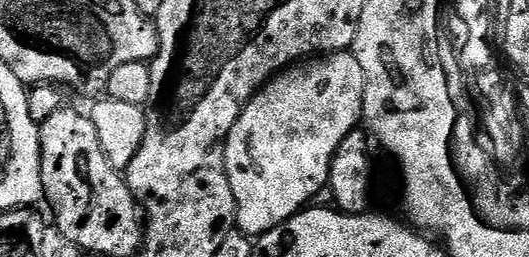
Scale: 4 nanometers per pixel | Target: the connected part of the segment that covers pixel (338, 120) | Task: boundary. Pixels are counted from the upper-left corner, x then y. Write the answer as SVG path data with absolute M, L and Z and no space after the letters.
M342 51L340 53L331 53L318 56L316 59L305 59L300 63L294 63L281 70L280 73L269 78L264 85L258 89L257 94L249 100L244 109L241 110L239 119L231 127L229 138L225 140L225 170L227 179L231 183L231 191L235 195L235 207L237 215L235 218L236 228L242 229L245 233L250 233L253 239L261 234L279 227L287 219L291 219L296 213L301 212L310 204L309 201L317 192L324 190L329 184L329 168L332 165L333 156L343 139L347 138L349 132L358 128L363 114L363 91L365 90L365 76L363 67L359 67L359 59L351 51Z

